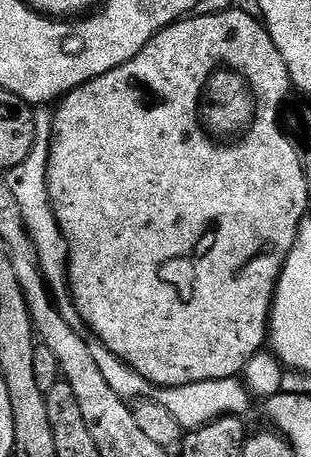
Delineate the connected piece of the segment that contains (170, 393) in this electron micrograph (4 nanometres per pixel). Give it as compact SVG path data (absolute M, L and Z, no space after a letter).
M88 337L87 343L89 344L89 352L92 353L93 360L97 363L97 368L105 376L109 388L113 388L113 392L117 392L117 396L124 400L156 402L169 408L170 414L181 423L184 431L190 432L202 426L208 426L210 422L222 418L225 414L246 415L246 410L253 402L251 391L239 378L209 380L201 384L185 384L184 386L158 386L145 380L145 376L141 376L141 372L137 372L129 364L125 364L125 360L115 356L99 338Z

